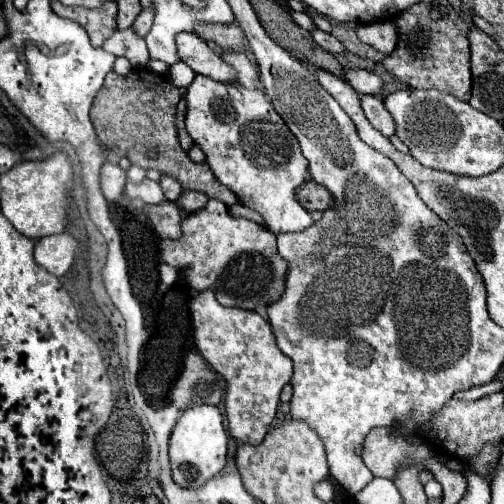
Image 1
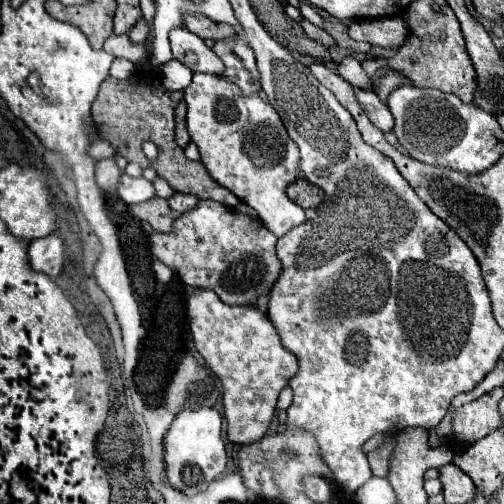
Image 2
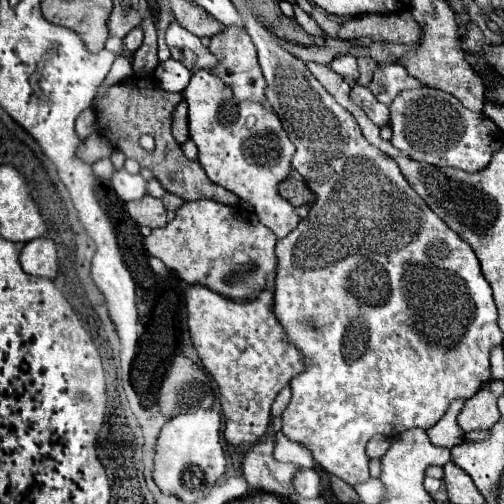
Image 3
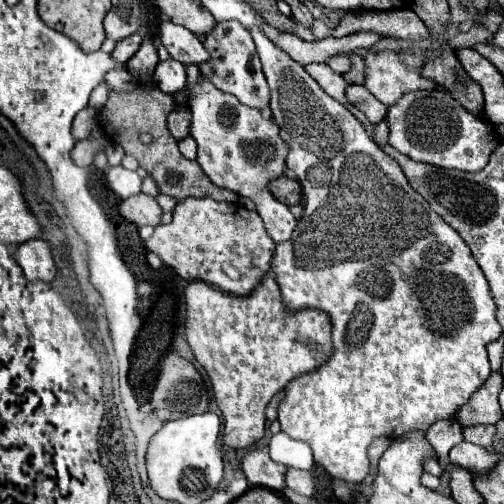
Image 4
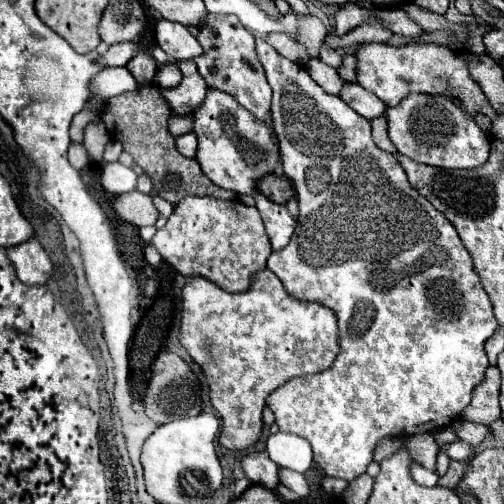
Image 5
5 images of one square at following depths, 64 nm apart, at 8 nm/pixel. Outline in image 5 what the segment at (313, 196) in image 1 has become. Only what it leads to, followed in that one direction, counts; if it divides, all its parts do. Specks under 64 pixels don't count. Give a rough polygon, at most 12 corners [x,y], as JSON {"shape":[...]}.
{"shape":[[264,176],[258,190],[270,200],[284,204],[294,198],[286,176]]}

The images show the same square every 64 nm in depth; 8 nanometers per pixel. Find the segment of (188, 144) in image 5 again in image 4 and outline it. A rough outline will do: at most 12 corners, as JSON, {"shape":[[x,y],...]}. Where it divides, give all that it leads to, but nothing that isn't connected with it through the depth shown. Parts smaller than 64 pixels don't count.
{"shape":[[192,136],[178,142],[186,158],[196,158],[196,142]]}

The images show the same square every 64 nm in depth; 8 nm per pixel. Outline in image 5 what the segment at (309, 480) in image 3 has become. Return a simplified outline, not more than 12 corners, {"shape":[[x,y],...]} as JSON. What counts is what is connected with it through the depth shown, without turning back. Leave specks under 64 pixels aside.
{"shape":[[280,468],[280,482],[298,496],[310,494],[304,474]]}

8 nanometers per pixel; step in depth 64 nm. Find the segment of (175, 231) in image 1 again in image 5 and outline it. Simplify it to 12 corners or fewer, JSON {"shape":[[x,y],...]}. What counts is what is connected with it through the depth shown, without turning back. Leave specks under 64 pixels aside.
{"shape":[[138,190],[118,196],[114,210],[138,228],[160,216],[152,196]]}

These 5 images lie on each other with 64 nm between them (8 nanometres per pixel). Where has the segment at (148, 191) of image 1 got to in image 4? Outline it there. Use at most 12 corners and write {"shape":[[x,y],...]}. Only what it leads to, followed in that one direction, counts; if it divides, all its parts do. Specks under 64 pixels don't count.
{"shape":[[110,166],[106,184],[120,196],[140,194],[142,178],[124,166]]}

